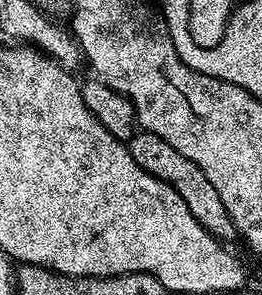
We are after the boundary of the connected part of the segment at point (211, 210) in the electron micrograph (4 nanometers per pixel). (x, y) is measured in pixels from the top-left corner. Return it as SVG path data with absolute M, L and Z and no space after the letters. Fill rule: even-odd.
M141 129L135 130L134 135L128 141L128 146L132 153L132 161L136 161L136 165L140 165L144 173L152 173L152 177L172 185L172 189L176 189L176 193L184 197L184 205L188 205L192 217L196 217L196 221L200 221L200 225L204 225L208 233L212 233L223 241L235 238L236 232L232 217L228 217L228 209L224 209L224 201L220 201L216 189L212 189L212 181L208 181L208 177L200 173L198 166L188 161L188 157L184 157L184 153L176 153L176 149L172 149L172 145L164 141L164 137L156 137L156 133Z

